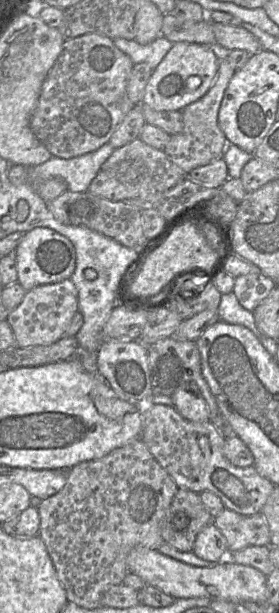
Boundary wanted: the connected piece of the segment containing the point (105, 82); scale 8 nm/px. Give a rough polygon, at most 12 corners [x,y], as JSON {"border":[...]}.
{"border":[[107,36],[65,40],[30,119],[64,159],[109,143],[140,106]]}

